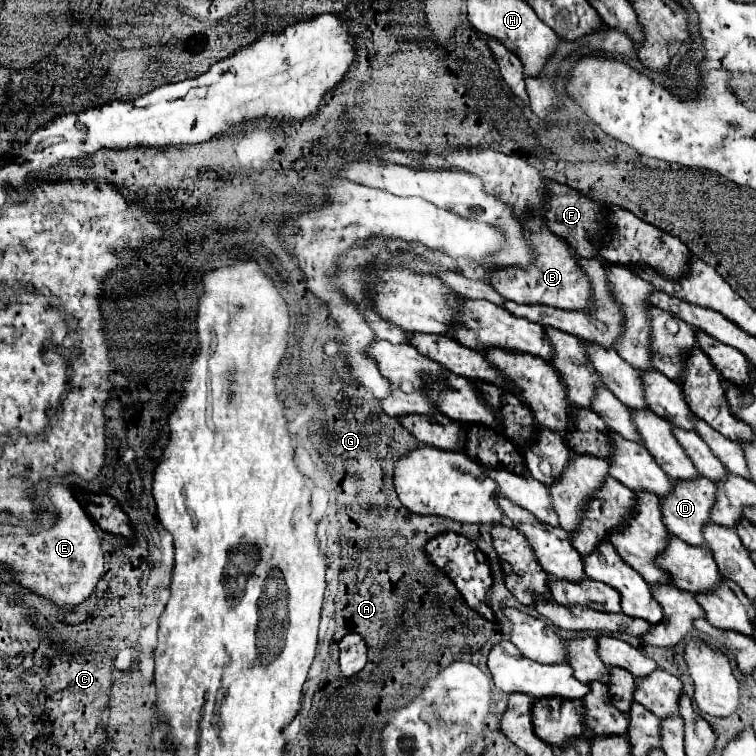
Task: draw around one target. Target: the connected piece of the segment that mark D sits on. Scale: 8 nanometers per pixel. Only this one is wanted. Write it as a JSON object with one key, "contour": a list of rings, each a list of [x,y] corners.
{"contour":[[[707,477],[697,479],[671,479],[673,491],[661,497],[661,515],[669,533],[677,535],[689,545],[703,545],[701,529],[709,523],[709,511],[715,501],[715,483]]]}

